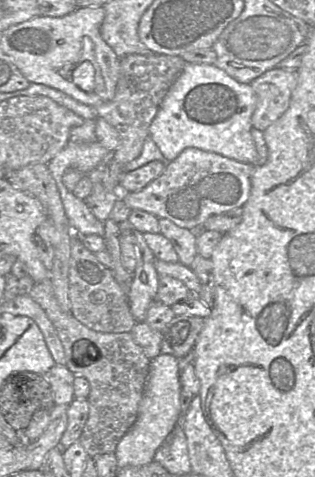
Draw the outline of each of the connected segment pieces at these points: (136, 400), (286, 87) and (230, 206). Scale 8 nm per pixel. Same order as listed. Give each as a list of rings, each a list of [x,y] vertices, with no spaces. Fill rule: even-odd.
[[[50,277],[35,283],[29,296],[41,306],[56,329],[66,356],[65,366],[74,375],[85,377],[89,381],[89,415],[79,438],[80,444],[92,458],[115,453],[117,444],[137,419],[151,360],[130,332],[94,331],[75,319],[70,312],[63,311],[56,299]]]
[[[278,67],[265,72],[250,83],[257,98],[251,118],[255,129],[263,132],[288,109],[296,84],[296,71]]]
[[[186,148],[174,160],[167,162],[164,171],[159,177],[140,191],[122,193],[121,198],[131,210],[143,210],[158,218],[168,219],[179,227],[191,231],[199,231],[210,216],[243,207],[250,195],[251,175],[254,166],[214,152],[207,152],[198,148]]]

